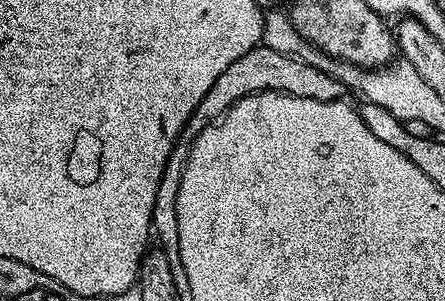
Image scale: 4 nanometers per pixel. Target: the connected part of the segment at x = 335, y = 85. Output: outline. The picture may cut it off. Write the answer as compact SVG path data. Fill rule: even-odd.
M262 46L249 50L249 54L241 54L233 66L209 86L209 94L201 98L197 110L191 116L191 123L183 127L183 135L175 139L173 150L169 154L169 162L165 162L165 170L161 174L161 186L157 186L157 198L153 201L153 218L151 219L151 230L153 240L158 251L165 254L169 261L169 270L173 273L173 278L180 282L186 281L185 266L181 266L181 241L177 231L177 190L181 190L181 174L187 165L187 159L191 153L191 147L196 138L201 134L201 130L208 124L220 119L224 112L231 109L232 104L236 104L241 98L252 96L254 92L284 92L290 96L300 96L301 98L313 98L314 100L337 100L344 95L343 83L329 74L325 70L317 70L309 62L299 60L295 56L277 54L277 50L269 50Z

